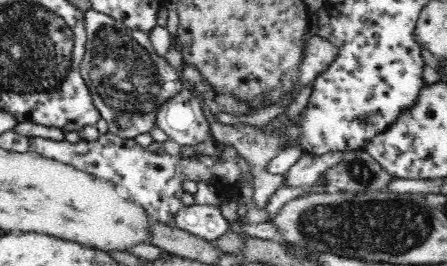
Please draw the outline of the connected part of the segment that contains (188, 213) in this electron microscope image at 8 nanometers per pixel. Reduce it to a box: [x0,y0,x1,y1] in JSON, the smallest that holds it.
[172,203,230,239]

